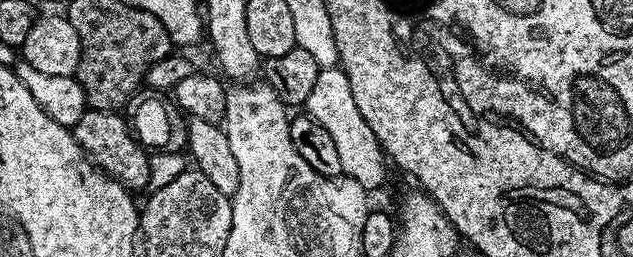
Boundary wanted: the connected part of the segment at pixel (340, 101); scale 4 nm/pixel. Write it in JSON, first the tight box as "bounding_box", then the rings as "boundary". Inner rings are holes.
{"bounding_box":[304,68,387,192],"boundary":[[[323,68],[319,72],[319,80],[315,80],[315,88],[311,96],[307,96],[304,104],[308,117],[319,120],[323,129],[333,139],[339,151],[341,174],[358,182],[366,192],[374,192],[385,182],[385,166],[387,155],[381,148],[381,141],[371,132],[371,124],[363,120],[363,112],[355,105],[355,96],[351,93],[351,84],[345,71],[340,68]]]}

